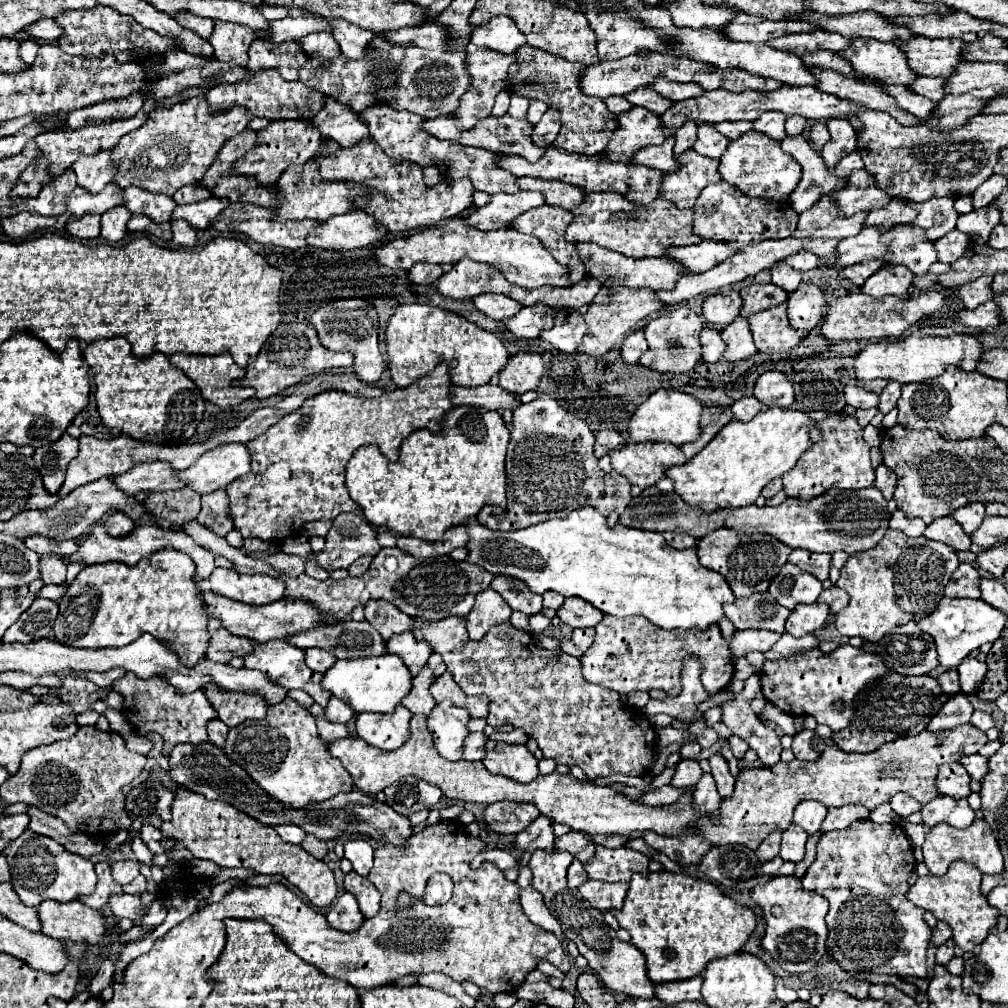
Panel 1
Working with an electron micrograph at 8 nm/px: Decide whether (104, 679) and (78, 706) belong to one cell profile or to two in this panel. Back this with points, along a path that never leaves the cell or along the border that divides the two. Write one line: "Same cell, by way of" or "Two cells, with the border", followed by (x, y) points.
Two cells, with the border (63, 679), (69, 677), (85, 678), (94, 682), (96, 686), (111, 689)

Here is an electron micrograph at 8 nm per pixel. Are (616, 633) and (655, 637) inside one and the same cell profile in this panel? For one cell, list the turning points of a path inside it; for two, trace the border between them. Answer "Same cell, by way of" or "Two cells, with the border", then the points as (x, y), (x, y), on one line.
Same cell, by way of (636, 633)

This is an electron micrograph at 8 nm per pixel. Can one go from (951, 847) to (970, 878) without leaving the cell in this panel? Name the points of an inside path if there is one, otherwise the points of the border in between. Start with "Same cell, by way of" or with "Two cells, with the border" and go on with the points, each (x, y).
Two cells, with the border (930, 874), (934, 876), (944, 875), (948, 872), (952, 862), (960, 860), (973, 864), (983, 874)

